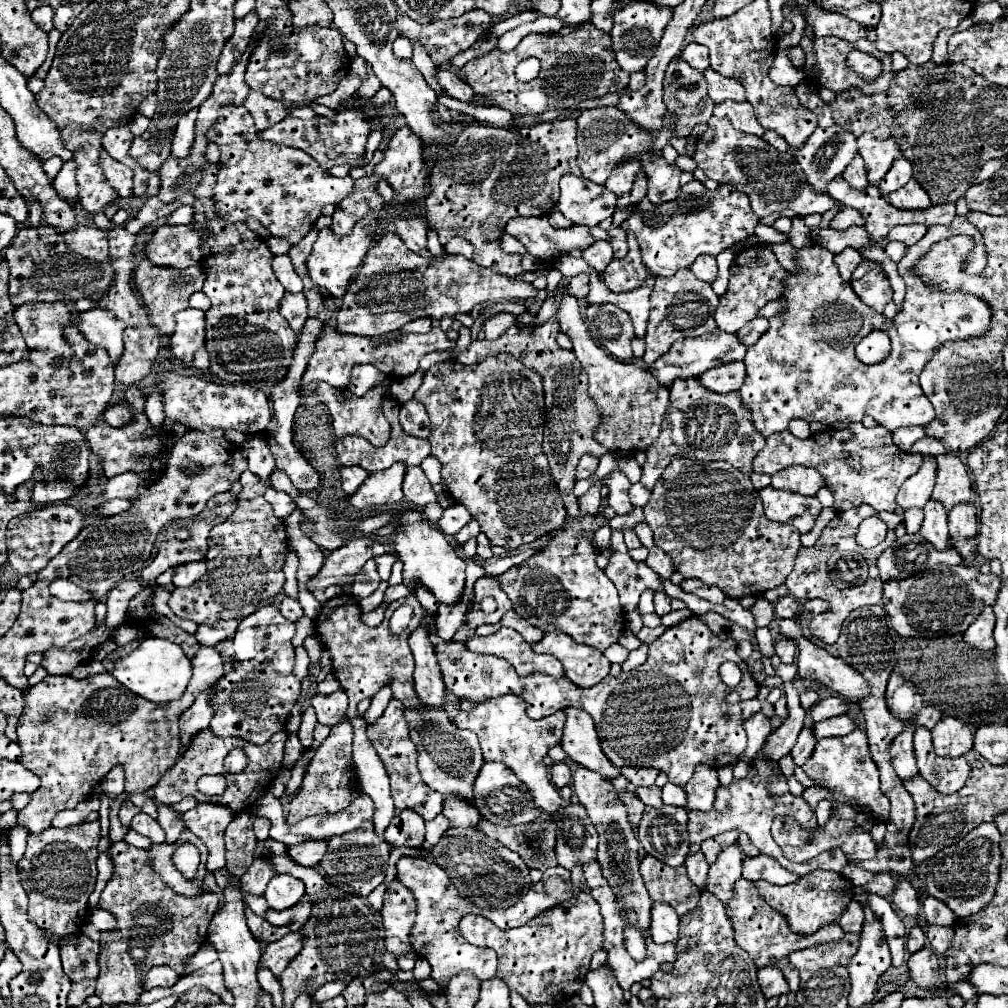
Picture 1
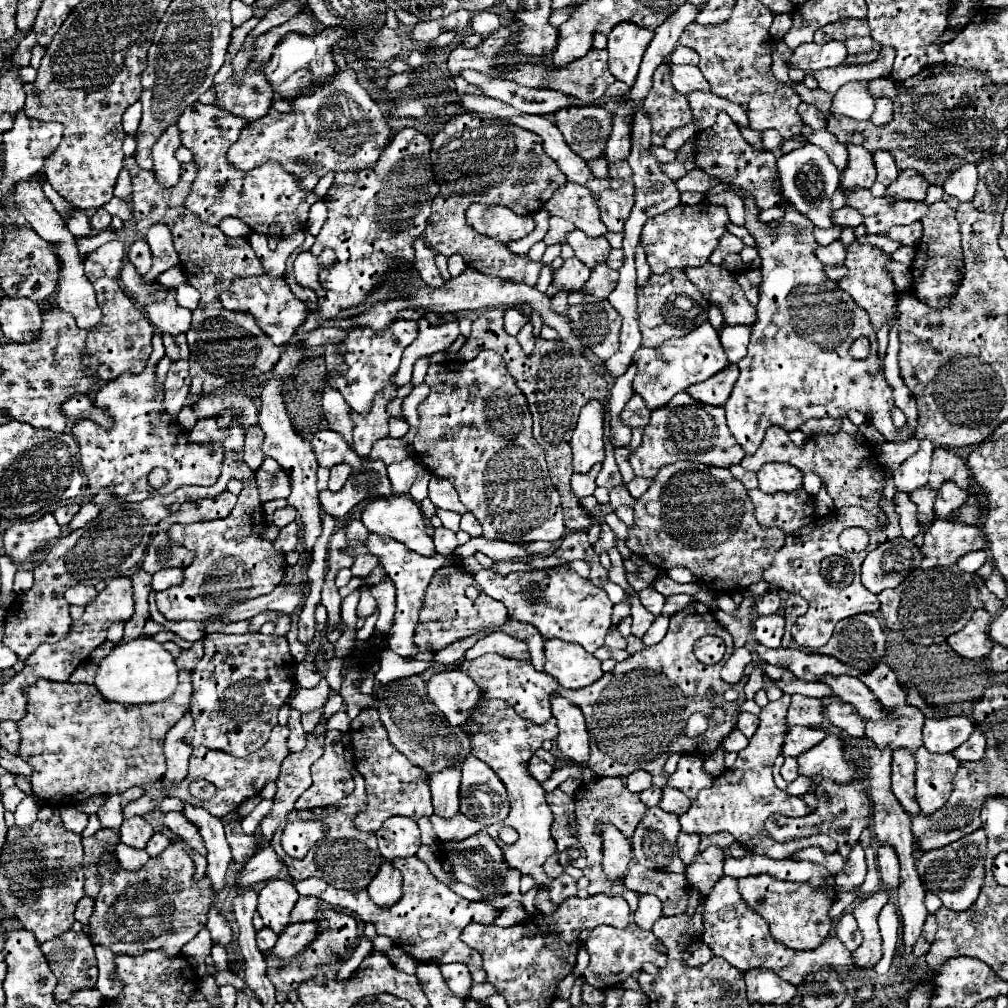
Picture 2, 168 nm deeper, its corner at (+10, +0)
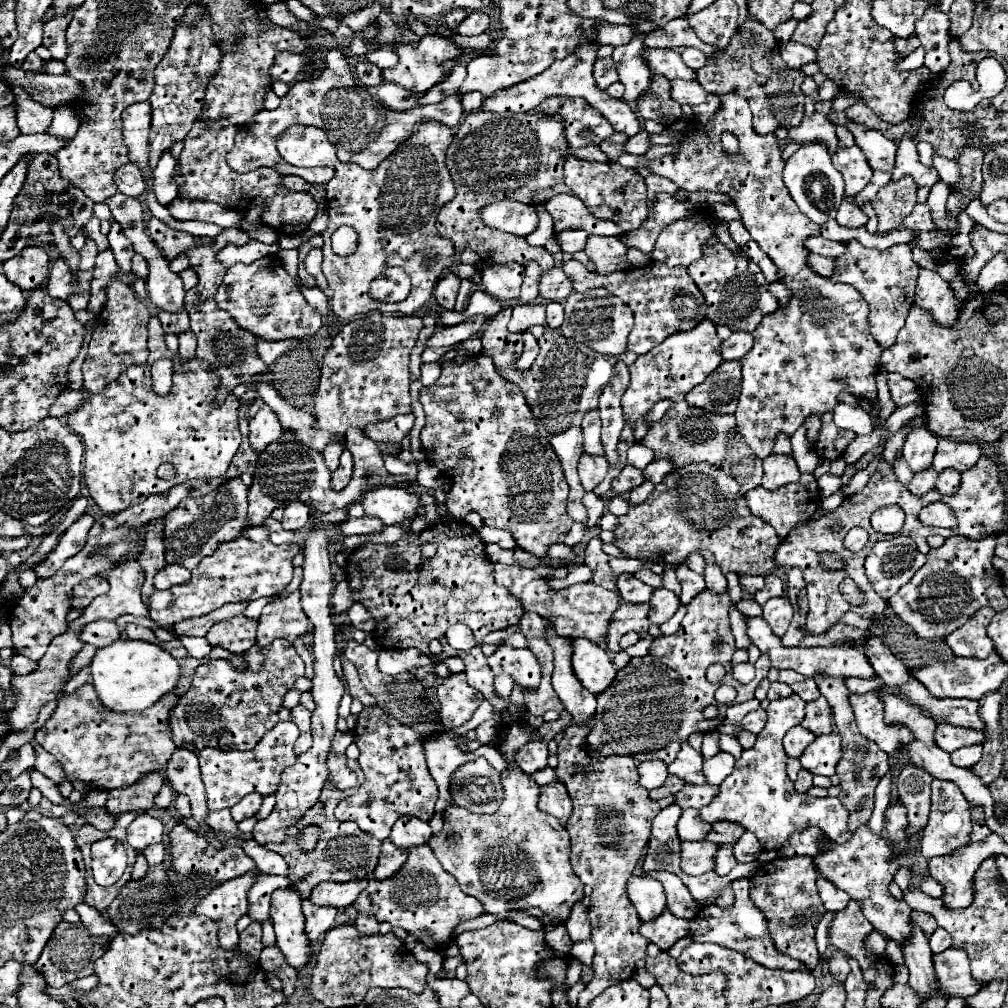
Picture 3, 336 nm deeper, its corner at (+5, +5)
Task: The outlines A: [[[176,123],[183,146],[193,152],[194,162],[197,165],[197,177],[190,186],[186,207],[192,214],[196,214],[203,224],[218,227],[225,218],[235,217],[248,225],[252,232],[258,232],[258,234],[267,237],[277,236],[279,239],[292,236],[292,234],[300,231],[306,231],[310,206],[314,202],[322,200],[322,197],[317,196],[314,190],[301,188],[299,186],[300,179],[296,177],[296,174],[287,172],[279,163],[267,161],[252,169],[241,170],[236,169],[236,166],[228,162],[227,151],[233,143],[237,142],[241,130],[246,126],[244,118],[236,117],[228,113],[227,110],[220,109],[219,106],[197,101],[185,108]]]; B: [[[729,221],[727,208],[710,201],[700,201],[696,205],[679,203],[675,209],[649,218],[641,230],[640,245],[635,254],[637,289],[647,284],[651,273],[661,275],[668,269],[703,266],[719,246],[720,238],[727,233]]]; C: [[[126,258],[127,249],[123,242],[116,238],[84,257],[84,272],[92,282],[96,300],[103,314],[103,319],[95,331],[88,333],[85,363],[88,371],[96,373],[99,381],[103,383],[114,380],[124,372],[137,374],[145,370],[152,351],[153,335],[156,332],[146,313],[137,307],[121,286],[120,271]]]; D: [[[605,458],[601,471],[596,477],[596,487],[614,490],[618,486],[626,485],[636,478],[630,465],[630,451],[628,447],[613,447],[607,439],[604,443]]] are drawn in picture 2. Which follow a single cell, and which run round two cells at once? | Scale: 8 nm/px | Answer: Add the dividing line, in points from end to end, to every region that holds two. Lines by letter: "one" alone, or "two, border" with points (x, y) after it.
A: one
B: two, border (640, 244), (645, 254), (646, 262), (652, 272)
C: one
D: two, border (614, 447), (614, 460), (625, 484)

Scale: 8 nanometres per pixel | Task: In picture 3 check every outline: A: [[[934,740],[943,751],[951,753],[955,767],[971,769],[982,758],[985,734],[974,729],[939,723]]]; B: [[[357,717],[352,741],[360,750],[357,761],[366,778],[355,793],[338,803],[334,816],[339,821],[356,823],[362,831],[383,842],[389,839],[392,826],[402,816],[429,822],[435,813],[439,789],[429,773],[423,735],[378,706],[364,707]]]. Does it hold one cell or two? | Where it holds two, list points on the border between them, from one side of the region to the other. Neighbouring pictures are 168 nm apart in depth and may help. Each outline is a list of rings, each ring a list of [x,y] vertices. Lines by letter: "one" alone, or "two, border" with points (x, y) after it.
A: two, border (982, 745), (962, 746), (956, 748), (951, 753)
B: one

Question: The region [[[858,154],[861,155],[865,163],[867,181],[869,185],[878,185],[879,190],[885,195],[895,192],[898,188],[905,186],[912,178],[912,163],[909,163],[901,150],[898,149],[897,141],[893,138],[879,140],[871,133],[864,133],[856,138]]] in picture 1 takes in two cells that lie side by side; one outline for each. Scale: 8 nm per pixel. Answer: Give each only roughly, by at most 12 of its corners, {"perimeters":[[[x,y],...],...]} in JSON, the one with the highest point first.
{"perimeters":[[[871,133],[856,138],[869,185],[903,157],[897,141]],[[905,157],[893,161],[878,182],[885,195],[905,186],[912,178],[912,163]]]}

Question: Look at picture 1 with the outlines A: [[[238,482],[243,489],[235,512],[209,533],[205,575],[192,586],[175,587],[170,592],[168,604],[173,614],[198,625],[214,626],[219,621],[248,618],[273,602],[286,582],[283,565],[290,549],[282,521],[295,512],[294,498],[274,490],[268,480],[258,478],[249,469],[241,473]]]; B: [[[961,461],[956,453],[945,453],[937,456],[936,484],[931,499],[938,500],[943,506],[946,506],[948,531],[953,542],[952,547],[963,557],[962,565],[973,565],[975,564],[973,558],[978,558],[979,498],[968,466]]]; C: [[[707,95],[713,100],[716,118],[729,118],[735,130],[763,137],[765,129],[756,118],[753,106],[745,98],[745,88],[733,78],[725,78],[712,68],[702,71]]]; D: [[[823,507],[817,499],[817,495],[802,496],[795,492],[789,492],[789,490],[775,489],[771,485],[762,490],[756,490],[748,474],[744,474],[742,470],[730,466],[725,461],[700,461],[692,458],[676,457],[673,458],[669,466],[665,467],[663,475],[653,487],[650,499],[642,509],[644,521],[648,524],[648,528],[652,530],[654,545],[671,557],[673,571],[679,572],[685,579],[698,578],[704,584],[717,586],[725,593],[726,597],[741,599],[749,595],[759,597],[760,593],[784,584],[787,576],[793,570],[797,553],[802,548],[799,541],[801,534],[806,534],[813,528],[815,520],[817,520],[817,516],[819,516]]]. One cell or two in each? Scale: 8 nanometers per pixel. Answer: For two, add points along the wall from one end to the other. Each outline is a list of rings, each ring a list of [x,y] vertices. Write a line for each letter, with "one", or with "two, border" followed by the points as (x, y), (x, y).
A: two, border (269, 486), (264, 491), (264, 499), (273, 512), (282, 520)
B: two, border (977, 504), (975, 502), (960, 501), (948, 511)
C: two, border (745, 101), (727, 99), (714, 103)
D: two, border (758, 490), (764, 515), (769, 520), (790, 524), (801, 533)

